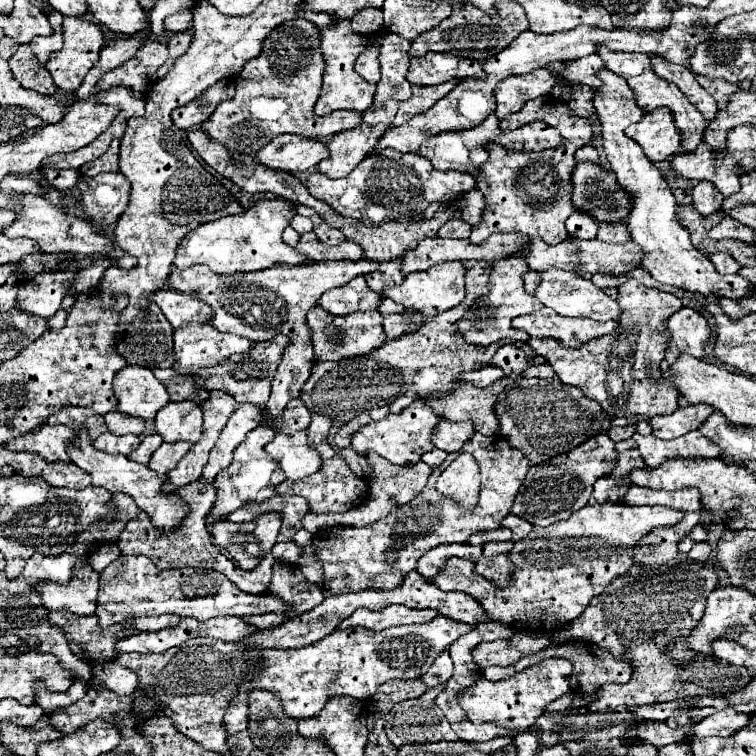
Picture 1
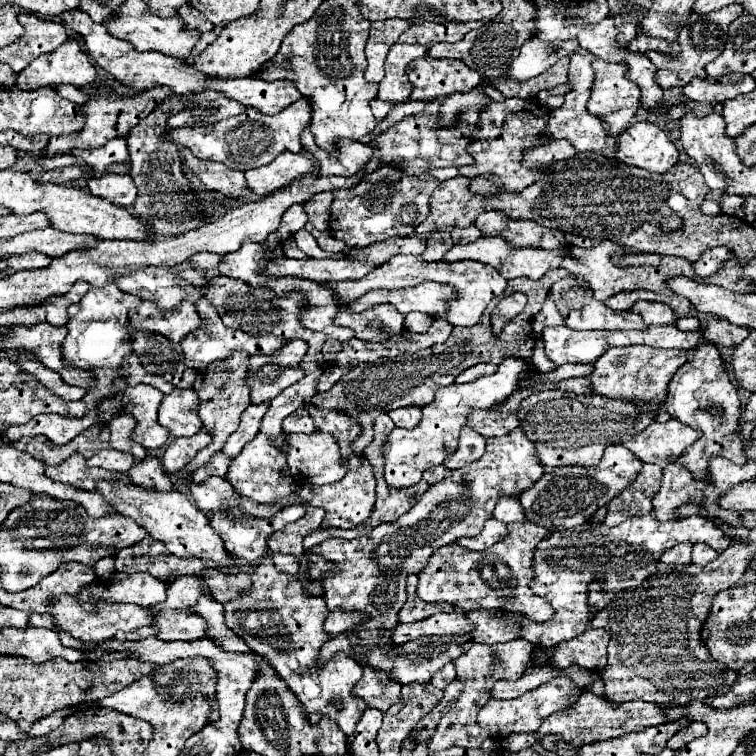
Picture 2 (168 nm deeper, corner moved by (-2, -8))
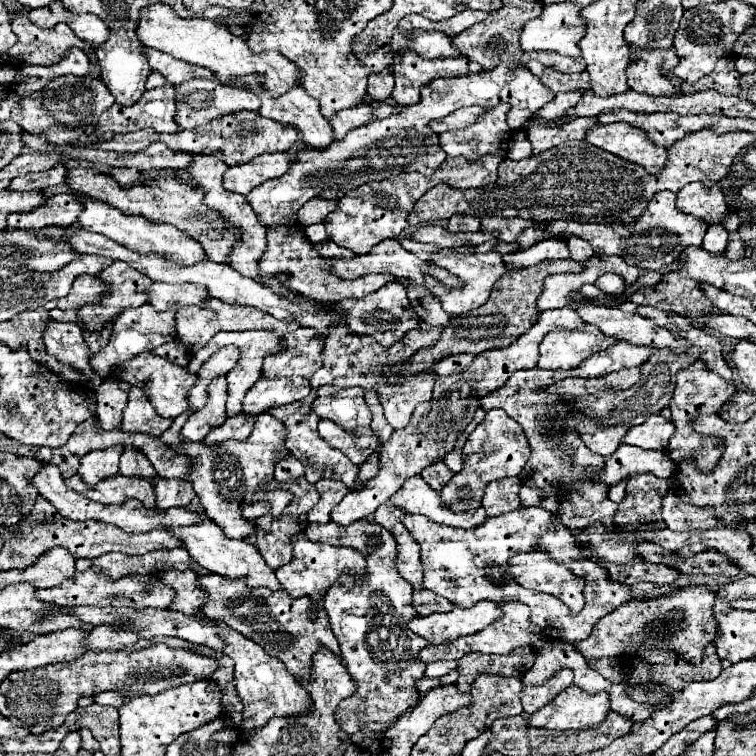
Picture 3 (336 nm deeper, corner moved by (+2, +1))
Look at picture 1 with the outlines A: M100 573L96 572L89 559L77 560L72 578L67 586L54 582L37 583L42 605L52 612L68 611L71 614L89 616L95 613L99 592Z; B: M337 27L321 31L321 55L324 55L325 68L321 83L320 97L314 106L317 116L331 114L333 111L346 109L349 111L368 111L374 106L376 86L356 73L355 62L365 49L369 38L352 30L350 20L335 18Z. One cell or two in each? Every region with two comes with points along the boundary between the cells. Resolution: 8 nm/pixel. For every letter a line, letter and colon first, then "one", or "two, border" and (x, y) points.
A: one
B: one

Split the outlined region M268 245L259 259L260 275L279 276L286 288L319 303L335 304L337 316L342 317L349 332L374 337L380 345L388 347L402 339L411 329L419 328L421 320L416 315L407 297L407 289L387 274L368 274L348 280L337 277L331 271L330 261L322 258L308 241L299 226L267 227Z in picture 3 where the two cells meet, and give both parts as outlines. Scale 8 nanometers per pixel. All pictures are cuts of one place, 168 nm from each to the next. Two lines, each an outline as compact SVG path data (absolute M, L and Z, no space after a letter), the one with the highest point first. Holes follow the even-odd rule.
M298 225L267 227L267 240L266 252L259 259L260 275L279 276L279 280L286 284L286 288L319 303L335 304L345 299L366 298L387 283L396 281L394 277L387 274L368 274L353 280L333 275L330 261L325 260L315 251L314 244L308 241L305 232L300 230Z
M399 281L387 283L366 298L345 299L336 302L334 311L345 321L343 327L347 328L349 332L357 335L369 335L383 347L388 347L402 339L403 335L411 329L419 328L421 323L410 305L406 291L407 289Z

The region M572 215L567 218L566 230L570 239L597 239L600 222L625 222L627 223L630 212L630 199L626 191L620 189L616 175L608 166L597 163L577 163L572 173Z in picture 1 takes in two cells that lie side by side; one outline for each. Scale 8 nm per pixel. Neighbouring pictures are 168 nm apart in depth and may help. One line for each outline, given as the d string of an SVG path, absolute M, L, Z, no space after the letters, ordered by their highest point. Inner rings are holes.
M577 163L572 173L572 202L573 209L586 210L597 222L625 222L630 212L630 199L626 191L620 189L616 175L608 166L597 163Z
M577 210L567 218L566 230L570 239L597 239L599 223L586 210Z

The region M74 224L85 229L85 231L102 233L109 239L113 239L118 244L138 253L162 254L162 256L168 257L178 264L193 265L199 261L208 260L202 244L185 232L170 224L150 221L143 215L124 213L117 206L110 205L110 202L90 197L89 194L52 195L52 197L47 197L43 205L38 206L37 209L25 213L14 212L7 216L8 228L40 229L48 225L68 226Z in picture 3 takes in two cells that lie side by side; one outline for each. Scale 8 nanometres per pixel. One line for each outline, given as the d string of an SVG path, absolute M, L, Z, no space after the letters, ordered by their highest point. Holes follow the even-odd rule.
M77 193L74 195L79 204L81 204L81 213L78 214L76 224L85 231L94 231L102 233L109 239L133 249L138 253L158 253L162 256L172 259L178 264L193 265L199 261L208 260L205 249L199 241L195 241L170 224L156 223L148 220L147 217L137 214L127 214L117 206L110 205L110 202L104 202L100 199L90 197L89 194Z
M59 194L47 197L43 205L29 212L10 213L7 216L8 228L40 229L43 226L68 226L76 224L81 213L79 200L71 194Z

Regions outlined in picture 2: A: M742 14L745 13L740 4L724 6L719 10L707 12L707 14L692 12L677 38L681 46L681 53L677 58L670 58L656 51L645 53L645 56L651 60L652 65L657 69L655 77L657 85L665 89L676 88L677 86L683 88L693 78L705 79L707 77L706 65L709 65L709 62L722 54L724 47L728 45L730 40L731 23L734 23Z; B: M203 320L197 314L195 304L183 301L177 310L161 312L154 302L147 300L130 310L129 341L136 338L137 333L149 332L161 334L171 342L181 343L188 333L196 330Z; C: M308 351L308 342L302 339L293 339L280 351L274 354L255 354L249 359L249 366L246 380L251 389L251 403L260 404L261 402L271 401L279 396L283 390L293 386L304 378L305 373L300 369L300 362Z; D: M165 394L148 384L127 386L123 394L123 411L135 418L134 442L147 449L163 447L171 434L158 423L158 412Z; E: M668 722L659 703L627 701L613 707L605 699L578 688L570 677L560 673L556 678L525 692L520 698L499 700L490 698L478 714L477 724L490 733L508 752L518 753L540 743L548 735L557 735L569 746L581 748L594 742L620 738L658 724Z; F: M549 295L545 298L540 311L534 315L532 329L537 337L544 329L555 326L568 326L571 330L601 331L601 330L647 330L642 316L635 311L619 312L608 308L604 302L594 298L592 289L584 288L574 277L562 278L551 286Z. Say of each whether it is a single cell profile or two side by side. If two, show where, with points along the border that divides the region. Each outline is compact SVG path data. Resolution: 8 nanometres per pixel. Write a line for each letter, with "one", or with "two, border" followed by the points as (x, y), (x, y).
A: one
B: one
C: one
D: one
E: two, border (583, 691), (572, 706), (552, 713), (534, 732), (513, 732), (501, 745)
F: two, border (549, 294), (557, 309), (565, 324)

